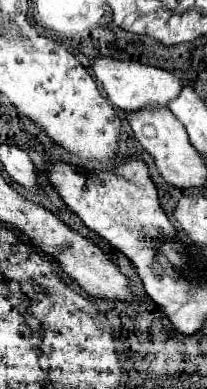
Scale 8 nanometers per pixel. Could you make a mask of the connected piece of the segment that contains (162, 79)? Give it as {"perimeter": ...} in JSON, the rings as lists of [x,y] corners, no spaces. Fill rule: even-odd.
{"perimeter":[[[95,58],[91,70],[103,84],[103,90],[107,92],[111,104],[127,114],[131,114],[133,110],[139,112],[153,104],[167,106],[171,98],[177,98],[179,90],[183,88],[183,82],[175,74],[149,66],[149,64],[139,64],[139,62],[125,62],[125,60],[115,60],[115,58]]]}

